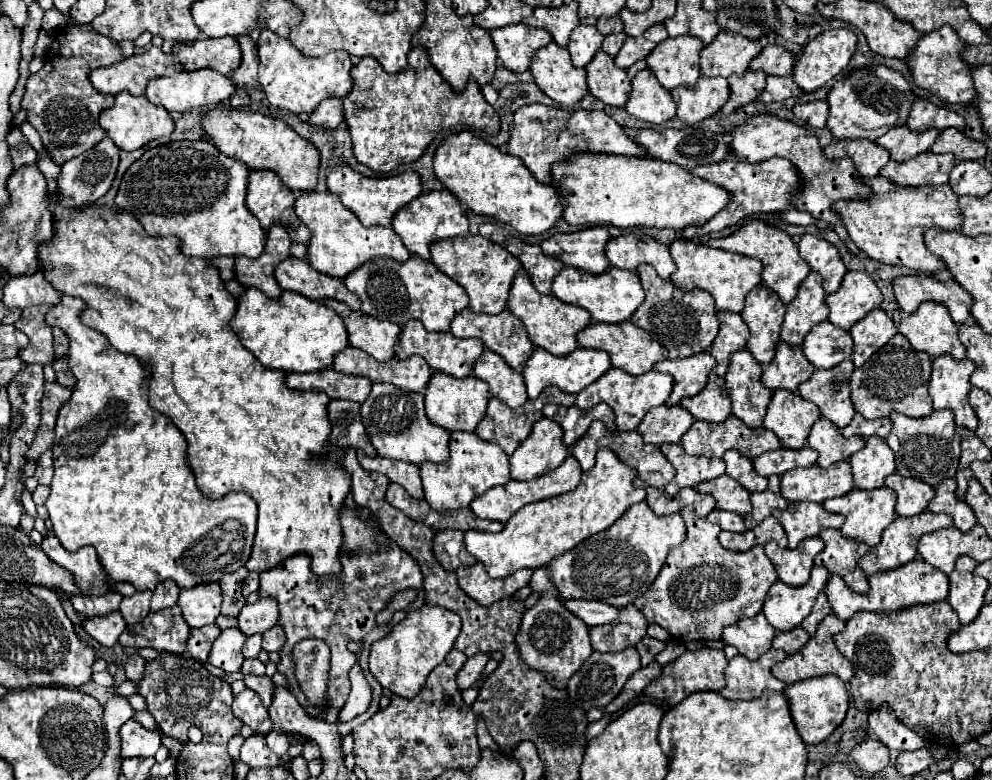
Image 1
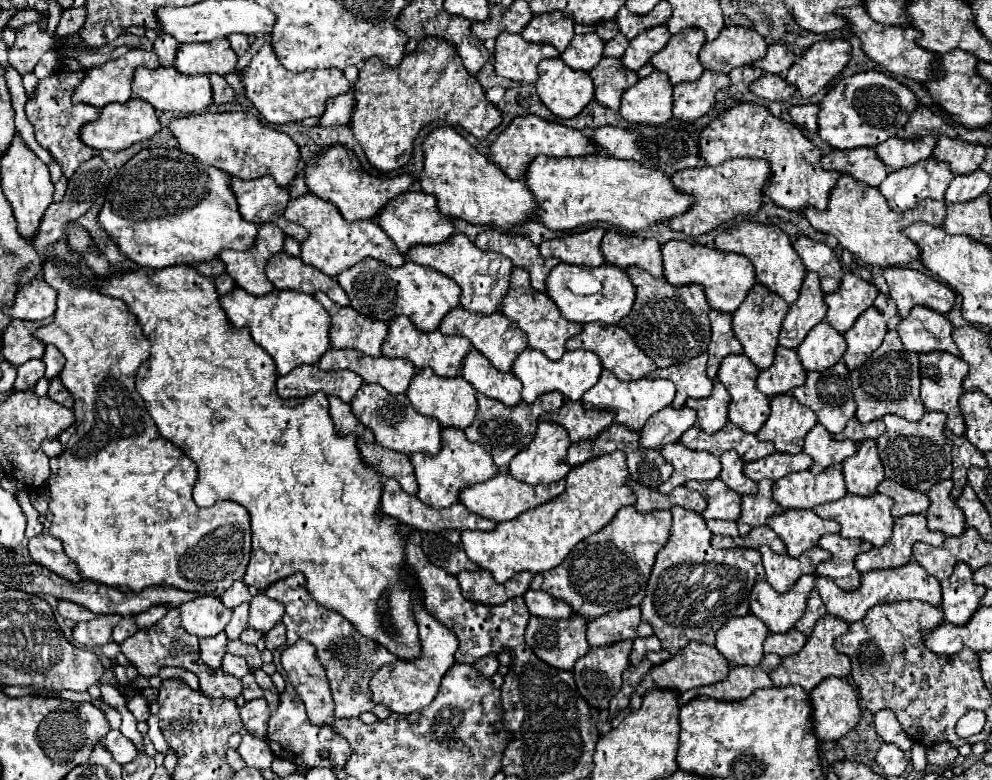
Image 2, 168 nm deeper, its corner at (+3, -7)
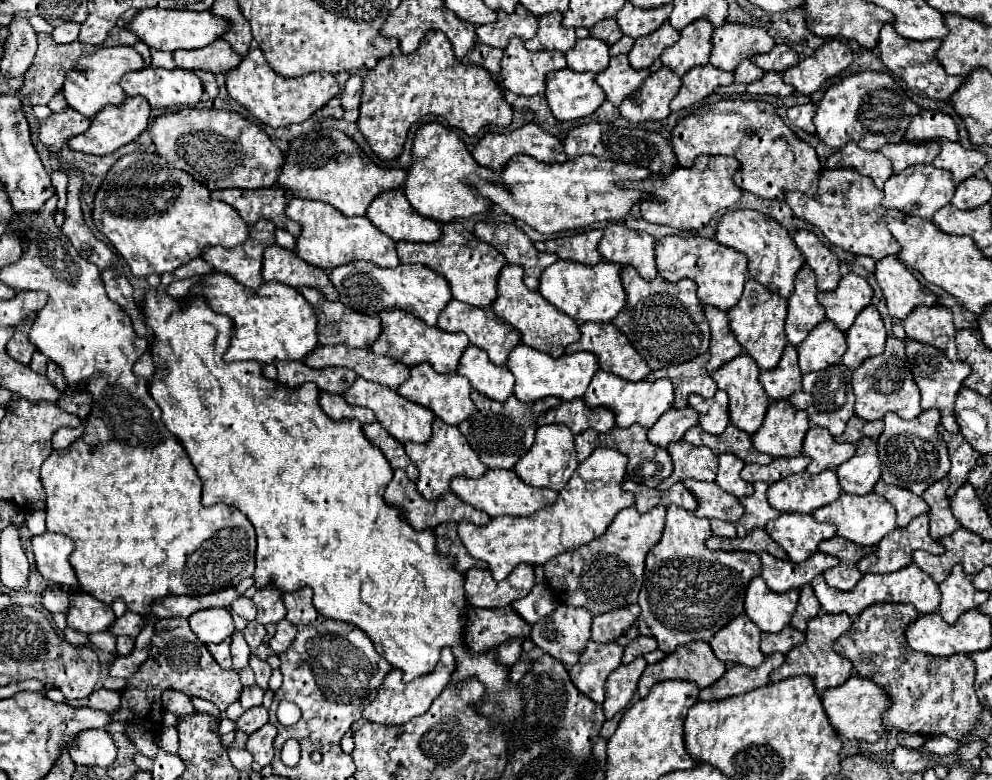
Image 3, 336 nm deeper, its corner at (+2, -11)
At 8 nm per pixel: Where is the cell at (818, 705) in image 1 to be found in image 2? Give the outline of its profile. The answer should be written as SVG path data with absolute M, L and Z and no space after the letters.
M827 678L811 692L811 724L819 742L839 740L861 718L855 688L849 680Z

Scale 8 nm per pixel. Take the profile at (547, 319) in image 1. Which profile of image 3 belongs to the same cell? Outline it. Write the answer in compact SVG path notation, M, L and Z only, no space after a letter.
M506 264L498 276L498 298L492 304L494 314L498 314L500 318L504 318L510 326L514 326L520 336L522 336L522 344L546 352L552 358L558 358L564 354L564 348L572 342L578 342L580 338L580 330L578 324L562 314L560 310L556 310L554 306L550 306L550 302L546 302L546 298L542 298L540 292L536 290L528 290L522 282L522 266L514 266L514 264Z

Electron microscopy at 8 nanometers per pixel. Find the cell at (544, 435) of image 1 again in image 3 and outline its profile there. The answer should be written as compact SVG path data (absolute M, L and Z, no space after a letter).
M562 424L540 426L536 432L536 442L534 442L532 450L522 460L518 460L518 464L514 466L516 474L526 484L552 488L556 492L560 492L568 484L568 480L576 468L578 468L578 460L576 460L576 450L574 450L574 434L570 432L570 428L566 428Z

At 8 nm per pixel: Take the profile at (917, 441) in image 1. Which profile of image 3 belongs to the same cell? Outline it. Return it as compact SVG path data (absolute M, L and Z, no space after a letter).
M924 410L914 420L902 420L898 414L890 412L884 416L884 432L878 442L878 456L882 462L882 480L900 488L908 488L910 492L922 496L928 486L942 480L950 470L948 450L938 432L940 414L938 410Z

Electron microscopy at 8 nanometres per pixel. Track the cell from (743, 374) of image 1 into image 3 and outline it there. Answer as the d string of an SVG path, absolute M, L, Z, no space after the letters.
M748 354L736 356L734 360L722 364L718 370L714 370L714 374L712 374L714 382L718 384L718 390L724 390L730 398L730 402L728 402L730 422L734 426L738 426L740 430L744 430L746 434L754 434L762 426L762 420L764 420L768 404L770 404L766 392L762 390L762 386L758 382L758 374L760 374L760 368Z

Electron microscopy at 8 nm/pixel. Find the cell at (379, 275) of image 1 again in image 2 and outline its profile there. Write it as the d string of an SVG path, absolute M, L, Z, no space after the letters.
M367 258L341 272L337 276L337 282L347 292L351 308L355 308L359 314L383 322L391 322L393 316L403 314L411 318L411 322L423 332L435 332L449 310L459 306L461 298L461 290L451 278L415 262L405 262L401 268L391 268L383 262Z

